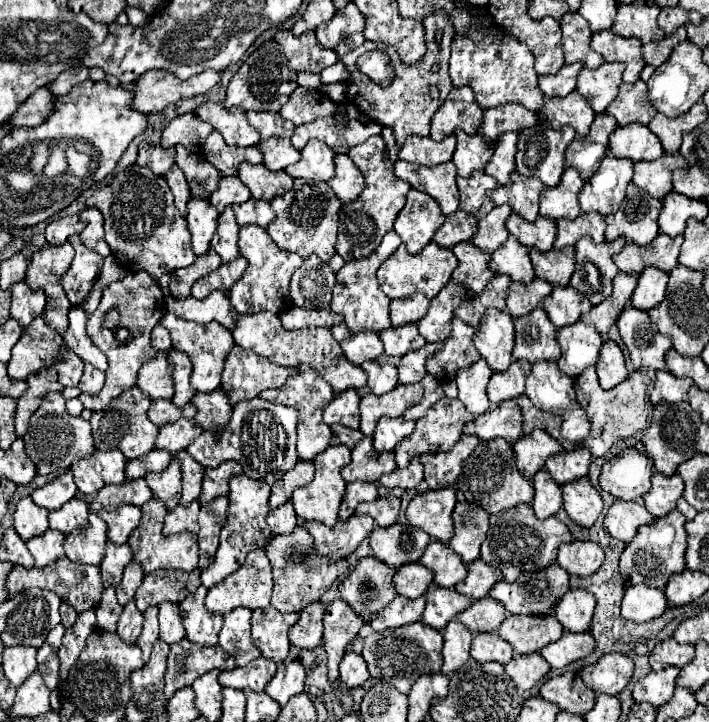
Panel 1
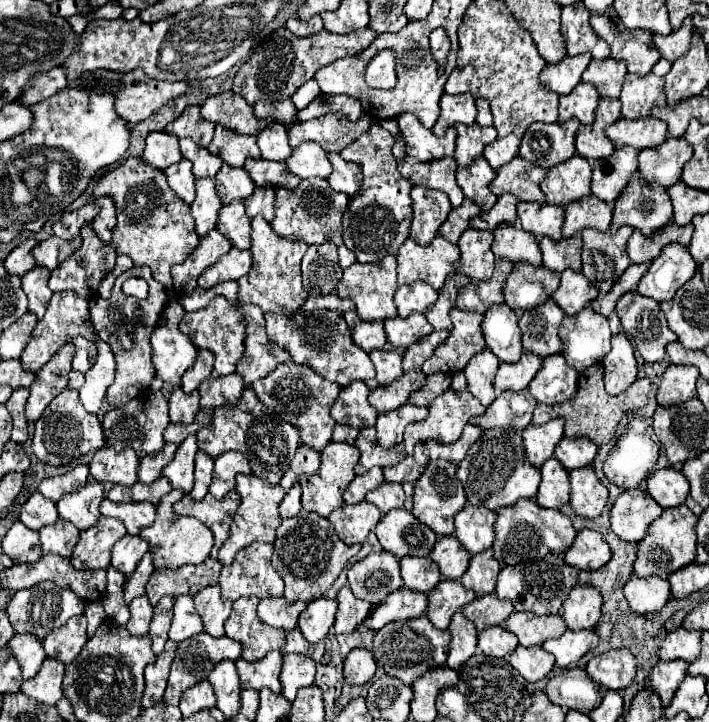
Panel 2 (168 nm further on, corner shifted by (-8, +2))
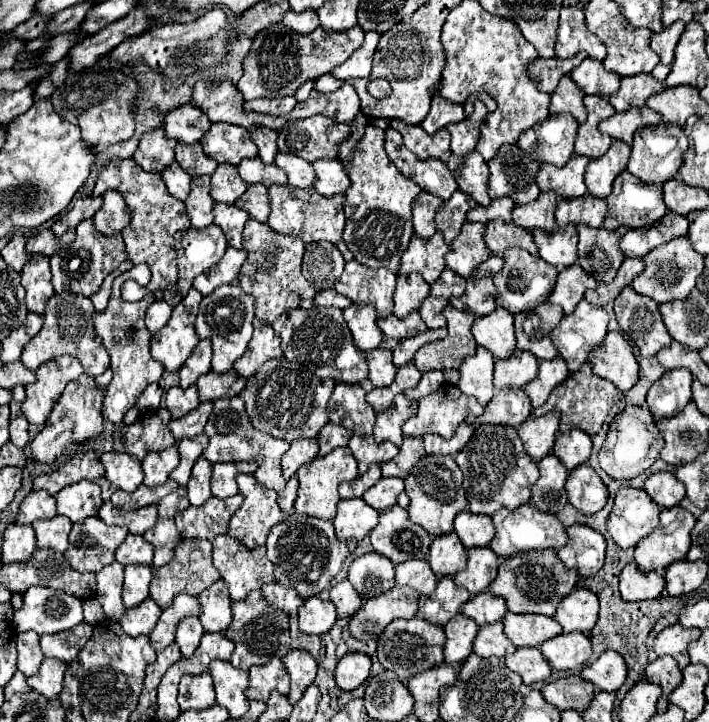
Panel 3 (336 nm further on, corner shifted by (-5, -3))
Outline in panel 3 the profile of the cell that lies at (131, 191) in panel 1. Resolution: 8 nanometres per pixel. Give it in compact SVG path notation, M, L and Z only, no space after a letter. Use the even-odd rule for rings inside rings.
M115 159L111 161L109 165L105 165L101 171L99 171L99 177L97 177L97 183L95 183L95 189L93 189L93 195L101 195L105 193L107 189L115 189L119 191L123 197L125 197L125 203L131 211L131 223L129 227L125 227L121 231L123 235L123 241L125 241L125 247L127 247L127 255L129 259L137 265L137 263L147 263L153 277L151 277L151 285L149 285L149 291L157 291L157 289L165 289L169 285L173 285L177 281L177 263L175 263L175 239L173 235L177 231L185 231L191 227L189 223L189 217L185 213L185 203L175 199L173 195L169 195L163 179L161 179L161 173L155 173L155 171L143 171L143 167L135 161L135 159Z

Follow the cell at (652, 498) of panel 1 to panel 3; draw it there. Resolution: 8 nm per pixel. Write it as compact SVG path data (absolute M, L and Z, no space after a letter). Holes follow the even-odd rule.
M659 471L653 473L647 481L645 481L645 491L651 495L651 499L661 507L661 509L669 509L681 503L681 499L685 497L685 487L679 483L679 479L669 473L669 471Z

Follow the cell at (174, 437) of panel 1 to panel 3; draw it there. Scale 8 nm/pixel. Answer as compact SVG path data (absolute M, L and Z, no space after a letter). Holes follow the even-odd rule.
M201 401L197 409L193 409L189 415L181 417L181 419L171 419L169 429L175 437L175 441L181 441L185 437L195 437L199 433L203 433L203 427L209 419L213 411L213 403L211 401Z

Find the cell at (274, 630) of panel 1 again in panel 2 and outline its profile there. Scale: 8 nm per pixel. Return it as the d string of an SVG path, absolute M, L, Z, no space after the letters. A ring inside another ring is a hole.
M266 598L258 604L258 618L268 626L290 632L298 626L298 616L304 608L304 602L288 604L284 598Z

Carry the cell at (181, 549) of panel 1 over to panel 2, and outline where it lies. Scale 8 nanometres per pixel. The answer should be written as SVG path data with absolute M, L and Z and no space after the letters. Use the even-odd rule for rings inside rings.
M180 490L168 492L156 508L154 524L140 532L140 538L144 538L150 544L150 554L152 554L156 568L180 568L186 564L202 564L210 556L210 550L214 546L212 532L200 520L178 516L172 510L172 504L178 502L182 496L184 494Z

